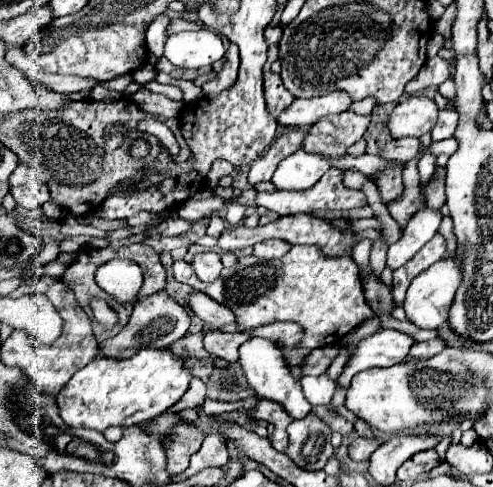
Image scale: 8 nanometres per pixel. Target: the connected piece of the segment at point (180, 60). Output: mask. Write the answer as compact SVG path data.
M209 28L197 32L177 32L165 42L165 58L177 68L203 68L223 58L221 36Z

